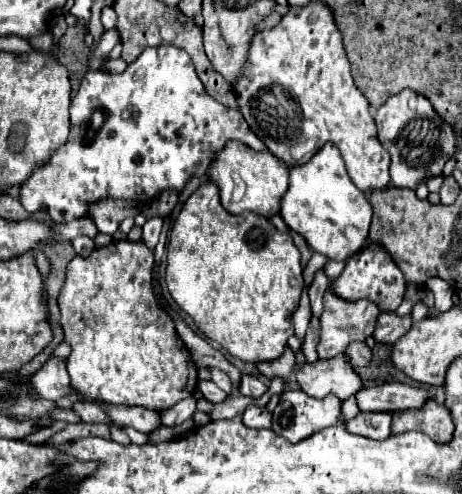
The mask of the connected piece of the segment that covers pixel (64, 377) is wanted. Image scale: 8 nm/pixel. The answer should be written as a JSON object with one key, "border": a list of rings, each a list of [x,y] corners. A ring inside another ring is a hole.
{"border":[[[62,341],[54,349],[52,359],[48,359],[34,377],[26,379],[26,383],[32,383],[36,393],[50,401],[58,401],[58,399],[74,393],[68,371],[66,371],[66,363],[64,363],[64,359],[68,355],[70,355],[70,345],[66,341]]]}

